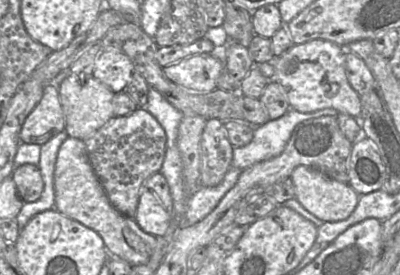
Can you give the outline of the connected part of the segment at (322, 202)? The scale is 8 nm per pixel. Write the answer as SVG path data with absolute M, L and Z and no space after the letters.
M297 166L290 178L295 187L295 198L307 211L323 222L345 220L358 204L360 195L349 184L331 179L312 167Z

